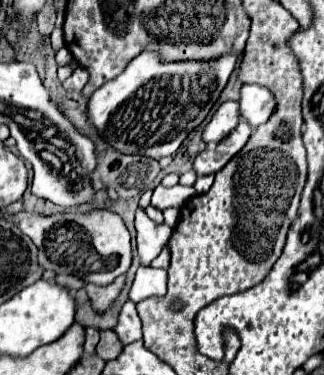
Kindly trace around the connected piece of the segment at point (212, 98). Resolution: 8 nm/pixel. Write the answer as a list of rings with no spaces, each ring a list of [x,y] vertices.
[[[141,52],[135,56],[127,68],[113,78],[111,82],[103,84],[89,100],[87,114],[91,124],[99,130],[99,134],[115,146],[123,154],[143,154],[149,158],[163,158],[173,156],[177,148],[183,144],[183,140],[189,136],[191,130],[195,130],[211,112],[211,108],[217,104],[223,88],[229,82],[231,72],[235,70],[239,54],[227,52],[219,58],[211,60],[183,60],[183,62],[165,62],[159,52]]]

